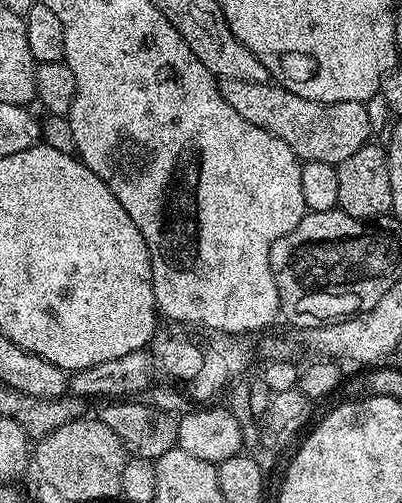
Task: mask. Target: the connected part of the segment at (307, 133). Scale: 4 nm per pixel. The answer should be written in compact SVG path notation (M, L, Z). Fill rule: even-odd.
M222 78L219 80L219 93L245 122L253 122L253 126L261 126L269 134L281 138L289 150L293 150L300 161L329 162L339 165L349 158L349 154L357 154L361 146L365 146L372 139L371 116L367 113L368 105L364 101L357 102L313 102L285 90L274 82L241 82L241 78Z

